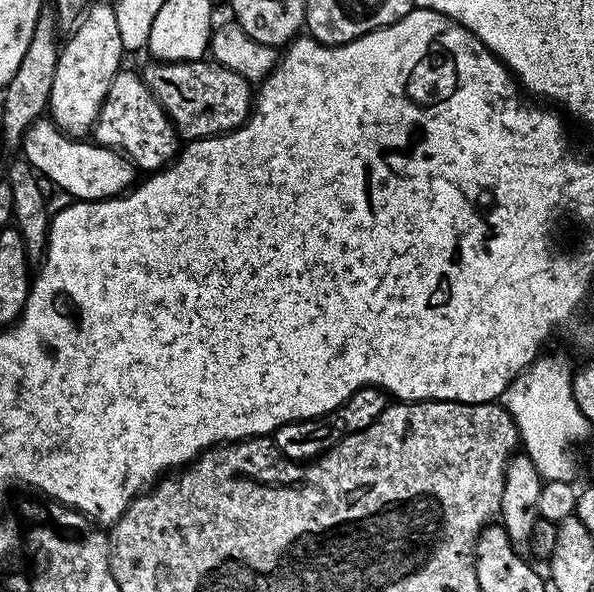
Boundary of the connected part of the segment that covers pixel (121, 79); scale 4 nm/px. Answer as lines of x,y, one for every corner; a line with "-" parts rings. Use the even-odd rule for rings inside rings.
119,70
112,78
112,86
92,129
93,143
103,149
120,150
121,155
143,173
160,172
178,155
180,137
174,131
174,123
148,90
141,75
137,71
126,71

